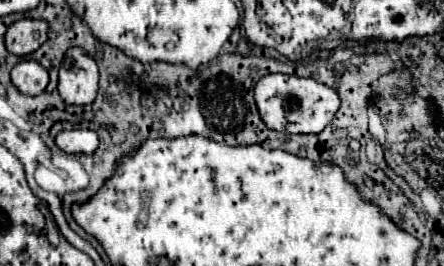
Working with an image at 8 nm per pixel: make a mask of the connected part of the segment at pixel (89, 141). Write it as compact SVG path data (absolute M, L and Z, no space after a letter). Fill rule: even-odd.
M75 129L59 133L55 137L55 143L61 151L71 155L93 155L99 145L99 139L97 133L91 129Z

